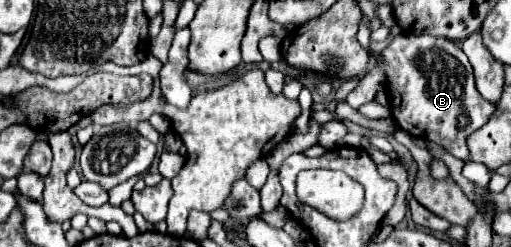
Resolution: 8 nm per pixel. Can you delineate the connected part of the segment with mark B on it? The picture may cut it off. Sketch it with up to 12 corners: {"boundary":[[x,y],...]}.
{"boundary":[[446,38],[378,58],[396,124],[470,162],[494,104]]}

